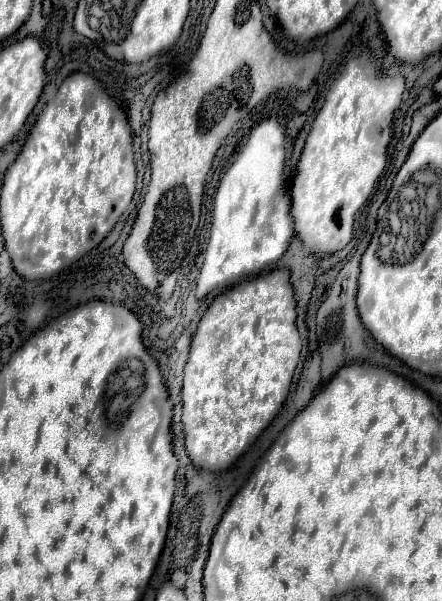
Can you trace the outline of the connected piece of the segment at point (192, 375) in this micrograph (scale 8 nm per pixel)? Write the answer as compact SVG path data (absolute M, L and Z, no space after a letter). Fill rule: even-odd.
M273 269L251 281L239 283L213 299L191 341L181 389L185 451L195 467L215 473L227 471L241 457L241 453L255 443L259 433L275 419L283 407L291 391L295 367L301 353L295 317L295 293L287 269Z

